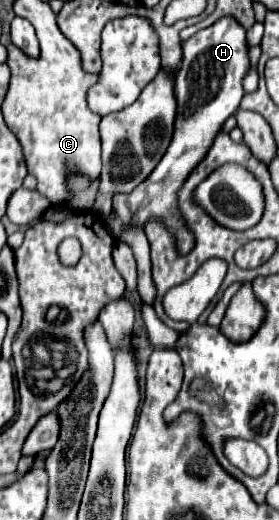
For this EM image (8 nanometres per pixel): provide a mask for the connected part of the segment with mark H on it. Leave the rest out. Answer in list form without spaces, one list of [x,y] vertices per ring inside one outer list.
[[[222,18],[214,26],[196,32],[190,40],[182,40],[182,62],[174,80],[174,96],[178,100],[178,112],[174,120],[174,136],[150,176],[140,183],[131,194],[114,196],[114,220],[108,222],[108,230],[114,238],[128,228],[144,228],[148,220],[158,220],[174,236],[174,246],[178,254],[188,254],[194,248],[194,234],[190,232],[186,218],[178,208],[178,190],[182,188],[186,176],[202,162],[202,156],[214,144],[214,136],[222,132],[224,122],[238,112],[240,100],[244,96],[242,78],[246,76],[248,46],[246,30],[232,18]]]

